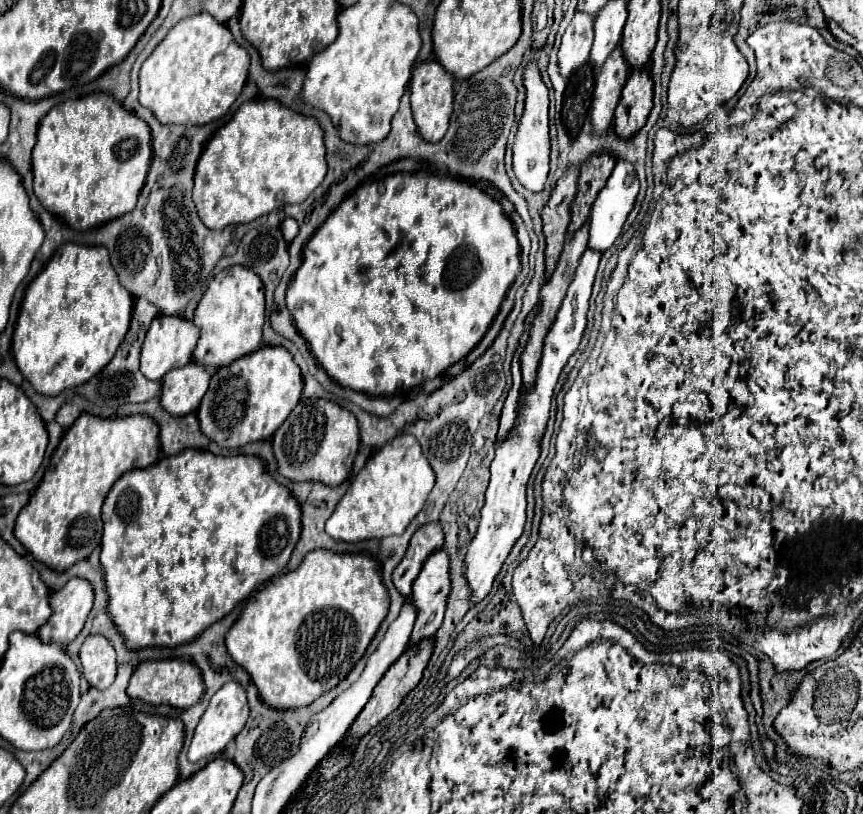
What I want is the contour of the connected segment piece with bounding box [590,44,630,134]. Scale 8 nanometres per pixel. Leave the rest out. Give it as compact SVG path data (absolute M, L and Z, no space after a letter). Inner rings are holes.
M618 44L616 52L612 52L608 56L608 60L604 62L604 66L598 74L598 80L596 80L594 94L592 94L590 120L592 120L592 126L598 134L612 126L614 108L618 106L628 72L630 72L630 68L628 68L628 64L624 60L624 52Z

